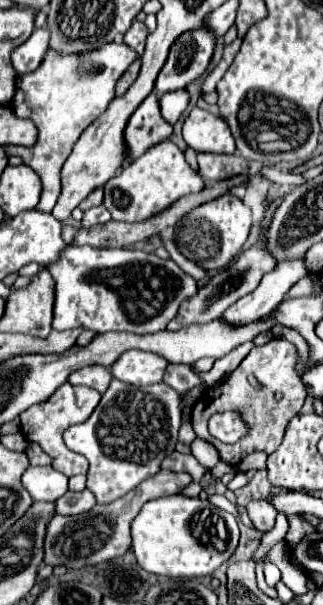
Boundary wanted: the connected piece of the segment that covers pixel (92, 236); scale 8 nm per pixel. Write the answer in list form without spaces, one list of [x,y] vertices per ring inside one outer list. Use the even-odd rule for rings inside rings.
[[[244,174],[234,176],[234,180],[210,182],[210,184],[206,184],[206,186],[202,188],[202,192],[196,192],[194,196],[184,196],[182,200],[174,202],[170,208],[166,208],[166,212],[162,212],[162,216],[152,216],[150,220],[144,220],[144,222],[138,222],[138,224],[128,224],[128,222],[110,220],[108,224],[100,224],[100,226],[92,226],[92,228],[82,228],[82,230],[76,234],[74,244],[76,244],[76,246],[88,244],[88,246],[92,246],[92,248],[124,248],[124,246],[132,246],[132,244],[136,244],[136,242],[142,242],[142,240],[146,240],[146,238],[150,238],[150,236],[156,236],[156,234],[160,234],[160,232],[164,232],[166,228],[174,226],[174,224],[176,224],[184,214],[188,214],[192,208],[200,206],[200,204],[204,204],[204,202],[210,202],[210,200],[214,200],[214,198],[218,198],[218,196],[224,196],[224,194],[226,194],[230,188],[234,188],[234,186],[246,186],[246,184],[248,184],[248,178],[246,178]]]

